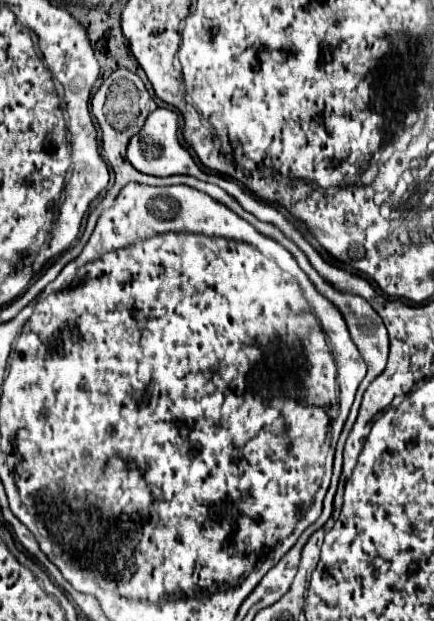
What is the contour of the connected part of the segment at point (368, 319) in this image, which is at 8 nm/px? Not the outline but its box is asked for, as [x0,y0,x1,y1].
[250,219,388,401]

